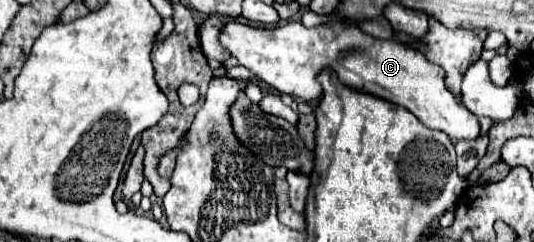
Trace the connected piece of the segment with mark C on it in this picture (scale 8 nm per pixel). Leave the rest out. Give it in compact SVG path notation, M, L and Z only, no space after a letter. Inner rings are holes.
M230 21L220 31L220 43L232 53L232 57L238 59L240 65L278 93L286 93L308 103L316 101L322 97L322 87L316 81L318 73L334 71L340 83L406 107L426 127L446 133L452 143L472 141L480 135L478 117L446 89L444 69L400 41L374 39L358 27L348 27L336 21L312 29L306 29L296 21L274 29L256 29Z

